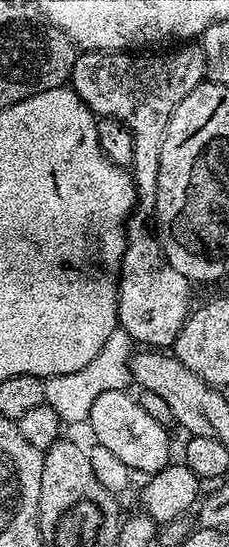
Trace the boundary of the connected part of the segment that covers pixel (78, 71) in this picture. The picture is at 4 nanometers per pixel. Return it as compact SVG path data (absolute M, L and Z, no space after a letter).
M182 44L167 50L170 50L167 54L88 50L75 57L69 80L69 85L76 92L76 96L80 96L80 100L94 115L99 119L115 118L128 128L132 136L132 164L129 169L134 179L136 205L125 229L126 252L122 257L118 286L118 324L121 329L128 332L128 336L134 338L135 343L146 348L173 347L192 309L190 303L192 283L184 276L180 276L180 272L176 272L172 264L168 264L162 246L152 229L152 219L156 208L156 180L160 176L160 148L164 148L168 120L172 120L176 104L180 104L180 100L184 100L184 96L188 96L188 92L192 92L192 88L196 88L206 78L206 61L201 45L198 44Z

